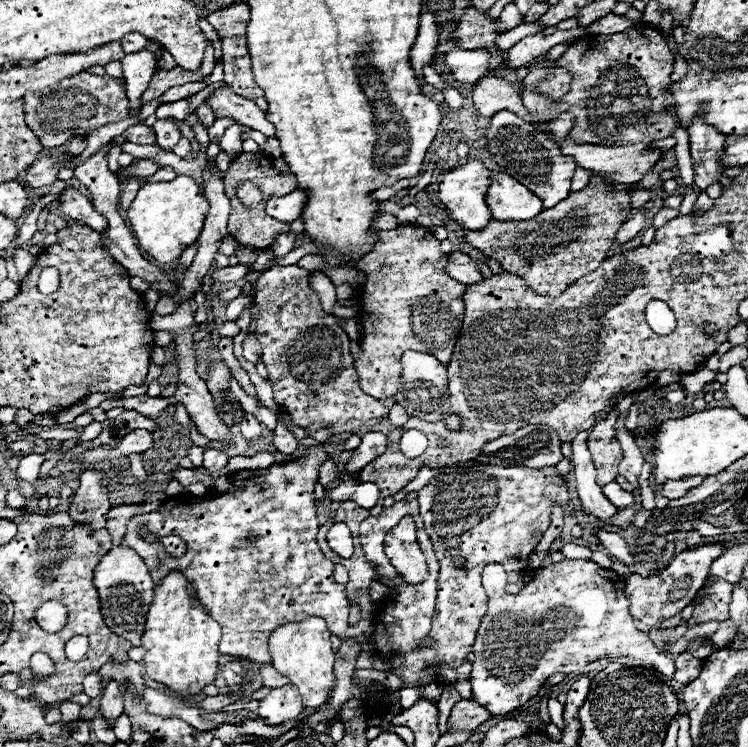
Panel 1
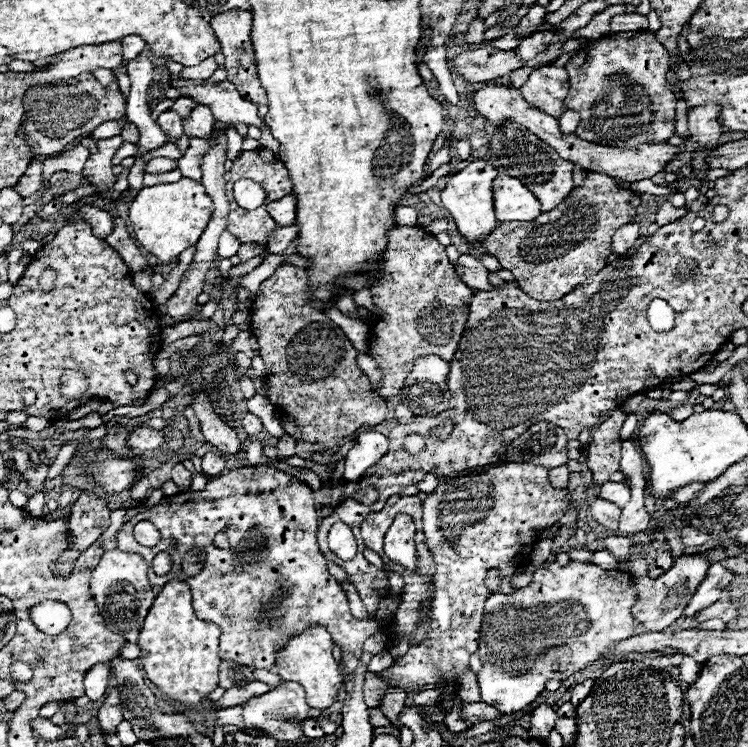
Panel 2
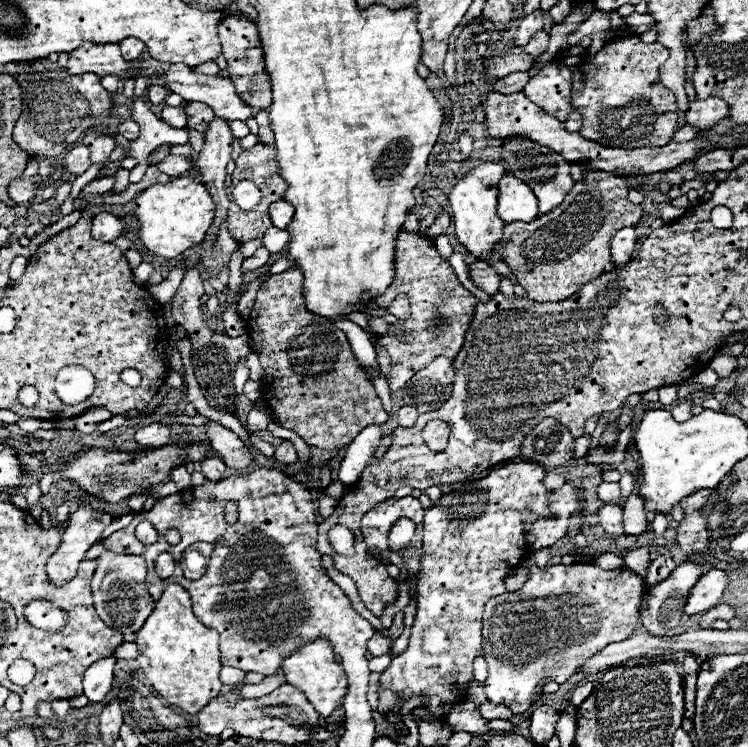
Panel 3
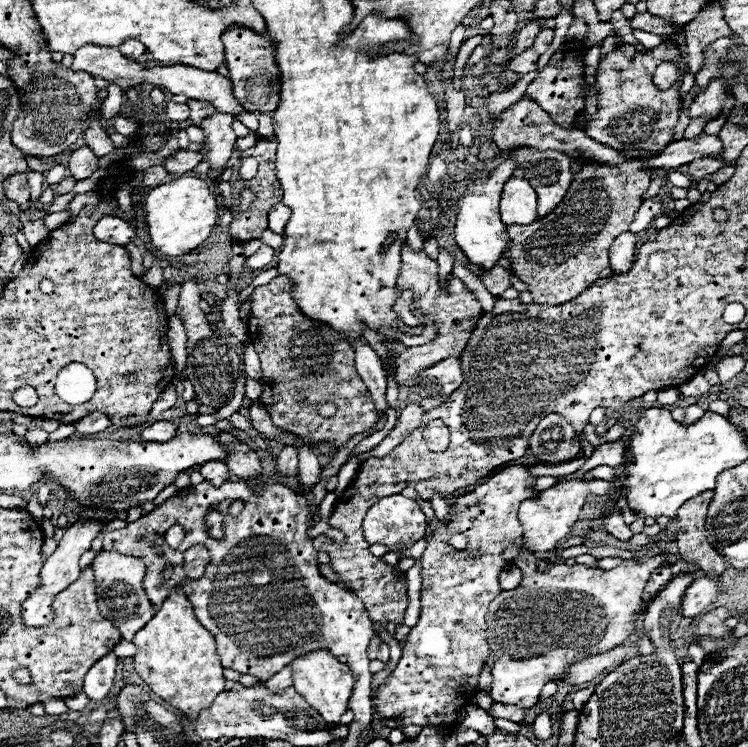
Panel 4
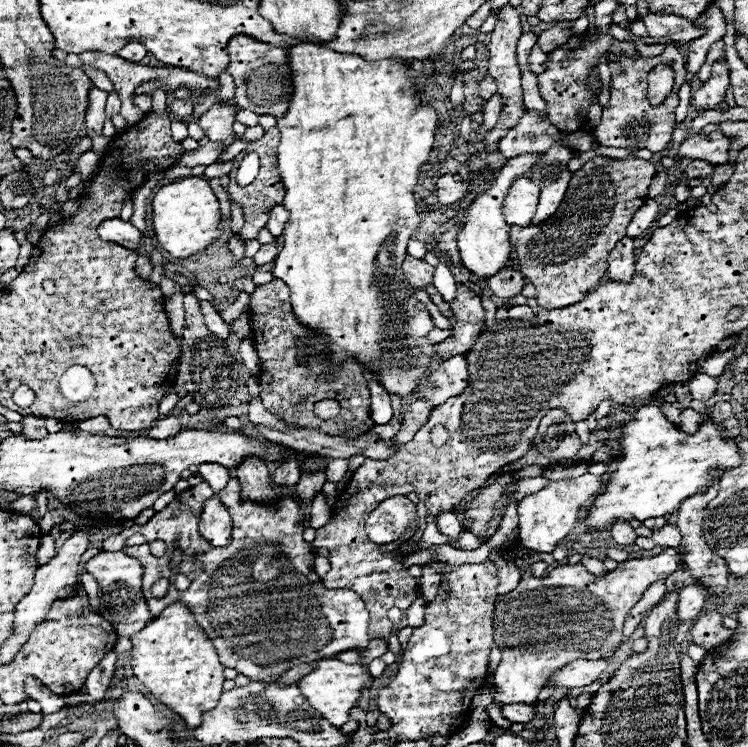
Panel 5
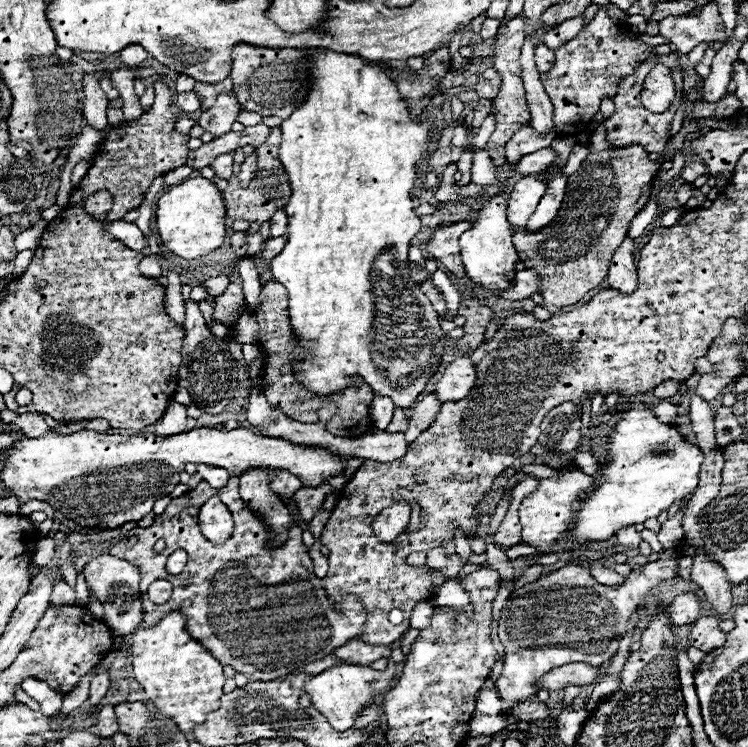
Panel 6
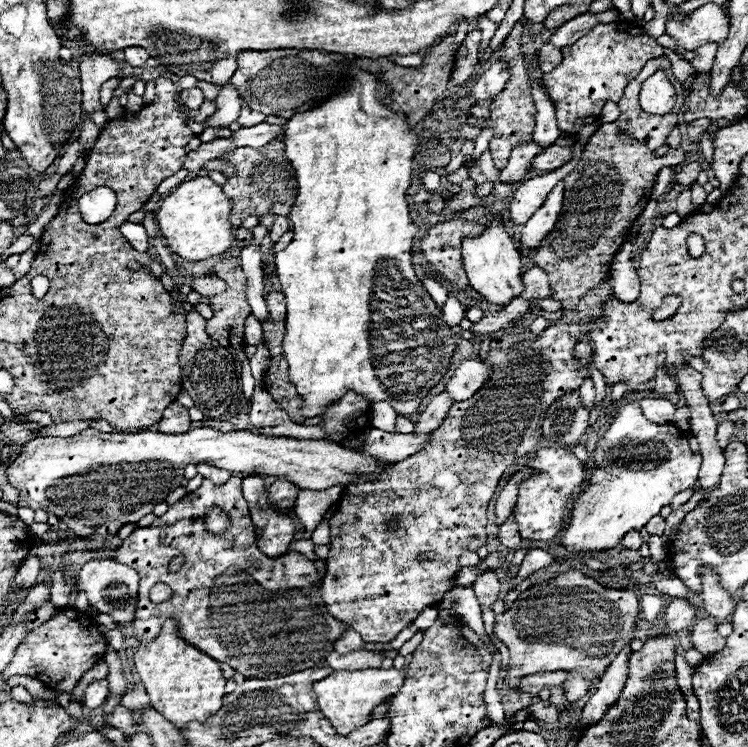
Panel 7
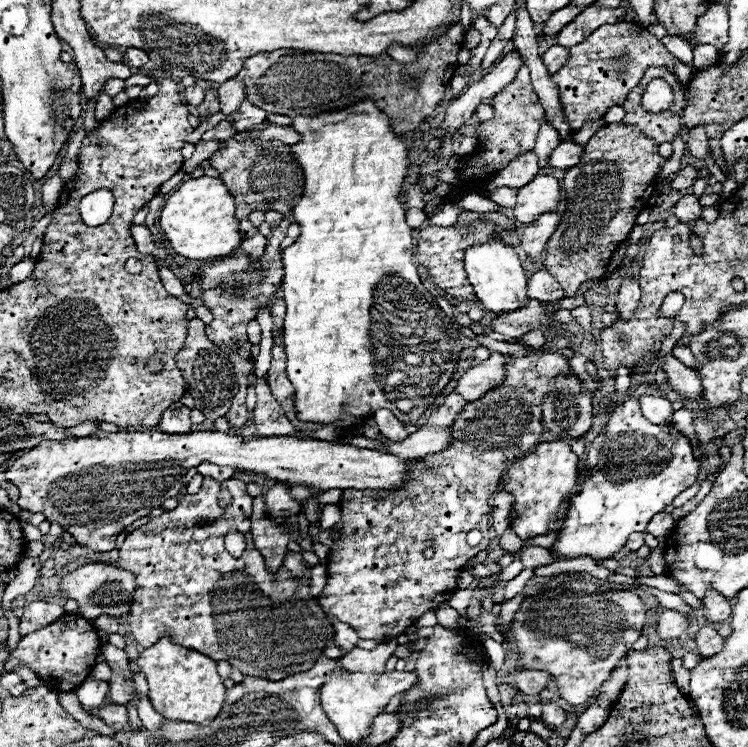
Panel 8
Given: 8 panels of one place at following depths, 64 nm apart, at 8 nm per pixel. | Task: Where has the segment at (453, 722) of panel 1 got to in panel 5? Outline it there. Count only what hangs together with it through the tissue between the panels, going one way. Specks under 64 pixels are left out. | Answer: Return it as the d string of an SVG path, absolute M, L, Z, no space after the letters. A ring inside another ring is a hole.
M516 704L516 706L502 706L502 714L504 718L508 718L510 722L530 722L536 716L536 708L534 706L526 706L526 704Z

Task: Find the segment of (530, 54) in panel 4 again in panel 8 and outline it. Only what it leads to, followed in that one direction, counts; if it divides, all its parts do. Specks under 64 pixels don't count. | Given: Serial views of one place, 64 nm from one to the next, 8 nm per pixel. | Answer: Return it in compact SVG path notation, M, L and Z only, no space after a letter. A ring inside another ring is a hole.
M552 46L552 48L548 48L548 52L542 56L542 58L544 58L544 64L546 64L546 68L548 68L548 72L560 70L560 68L566 64L568 54L570 54L570 50L564 48L564 46Z

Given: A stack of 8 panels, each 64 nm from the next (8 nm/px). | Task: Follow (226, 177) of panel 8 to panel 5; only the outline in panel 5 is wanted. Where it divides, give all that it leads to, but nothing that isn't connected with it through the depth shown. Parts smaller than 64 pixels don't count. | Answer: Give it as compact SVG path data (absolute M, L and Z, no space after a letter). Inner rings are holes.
M270 128L270 130L264 134L262 140L258 140L256 144L250 144L246 150L242 150L242 152L234 158L234 168L236 168L236 166L240 164L240 160L242 160L248 152L258 152L258 156L260 156L260 174L256 176L256 180L254 180L252 184L240 188L240 186L236 184L236 172L232 170L232 172L228 174L228 176L230 176L228 198L230 198L230 202L234 202L234 204L238 204L238 206L242 208L244 226L242 226L242 230L240 230L238 234L240 234L244 240L250 240L250 238L256 238L256 236L258 236L258 232L260 232L260 230L266 226L266 222L268 222L268 212L270 212L270 208L282 204L282 200L284 200L284 196L286 196L286 188L284 188L282 178L280 178L280 172L278 172L278 168L276 168L276 146L278 146L278 140L280 140L278 128Z

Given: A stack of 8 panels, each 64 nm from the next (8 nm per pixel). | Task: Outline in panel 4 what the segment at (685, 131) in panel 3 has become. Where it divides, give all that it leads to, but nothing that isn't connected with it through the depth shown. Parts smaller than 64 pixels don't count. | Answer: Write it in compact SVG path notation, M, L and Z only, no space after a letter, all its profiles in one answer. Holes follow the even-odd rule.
M699 117L692 119L690 124L687 126L684 134L684 139L692 139L703 133L705 125L712 119L707 117Z

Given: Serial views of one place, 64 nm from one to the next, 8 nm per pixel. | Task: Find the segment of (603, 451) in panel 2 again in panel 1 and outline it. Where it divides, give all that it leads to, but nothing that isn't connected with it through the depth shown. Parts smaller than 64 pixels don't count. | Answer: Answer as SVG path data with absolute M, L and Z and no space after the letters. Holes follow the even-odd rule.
M616 438L612 440L588 440L592 461L597 470L600 486L612 482L618 474L618 464L622 460L622 448Z

